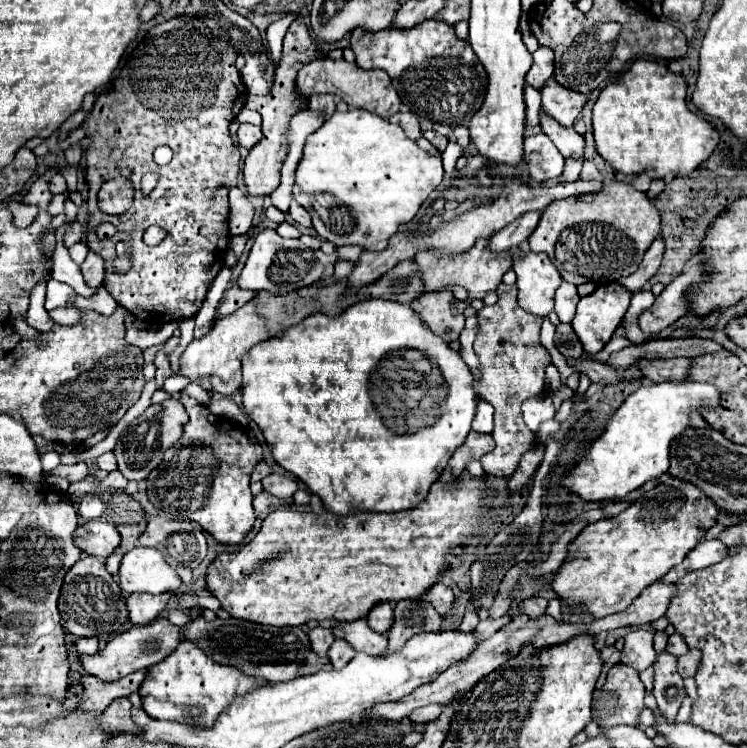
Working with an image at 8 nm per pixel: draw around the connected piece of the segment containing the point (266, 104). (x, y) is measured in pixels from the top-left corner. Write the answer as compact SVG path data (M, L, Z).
M294 21L284 37L284 49L282 49L282 57L280 63L276 67L276 79L274 79L274 87L270 89L268 95L258 97L258 95L248 95L246 101L246 109L256 109L262 115L262 141L256 143L250 149L250 155L244 161L244 181L246 181L246 189L248 189L248 197L266 197L270 195L278 183L280 183L280 169L282 163L286 161L286 153L288 153L288 137L286 137L286 129L290 119L308 109L308 99L296 89L296 75L302 69L304 63L310 63L314 59L320 57L320 49L316 47L314 39L310 37L310 31L306 27L304 21Z

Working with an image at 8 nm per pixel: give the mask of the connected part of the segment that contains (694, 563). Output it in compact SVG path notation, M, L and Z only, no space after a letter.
M710 539L710 541L700 541L690 553L688 557L676 565L674 569L670 569L670 573L666 573L666 577L662 577L662 583L676 583L678 579L682 579L686 573L696 571L696 569L704 569L710 567L718 561L722 561L722 557L726 557L728 547L722 545L718 539Z

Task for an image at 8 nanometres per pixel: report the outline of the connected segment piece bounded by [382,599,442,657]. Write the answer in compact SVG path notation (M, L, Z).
M406 599L394 605L394 623L386 631L388 649L382 653L392 655L404 647L404 643L418 633L436 633L440 631L442 615L432 605L420 599Z

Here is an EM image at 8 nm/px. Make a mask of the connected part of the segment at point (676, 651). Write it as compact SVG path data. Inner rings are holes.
M674 633L674 635L668 637L666 651L668 651L670 655L674 655L674 657L680 657L680 655L684 655L688 649L686 649L686 643L682 641L682 637L676 637L676 633Z

